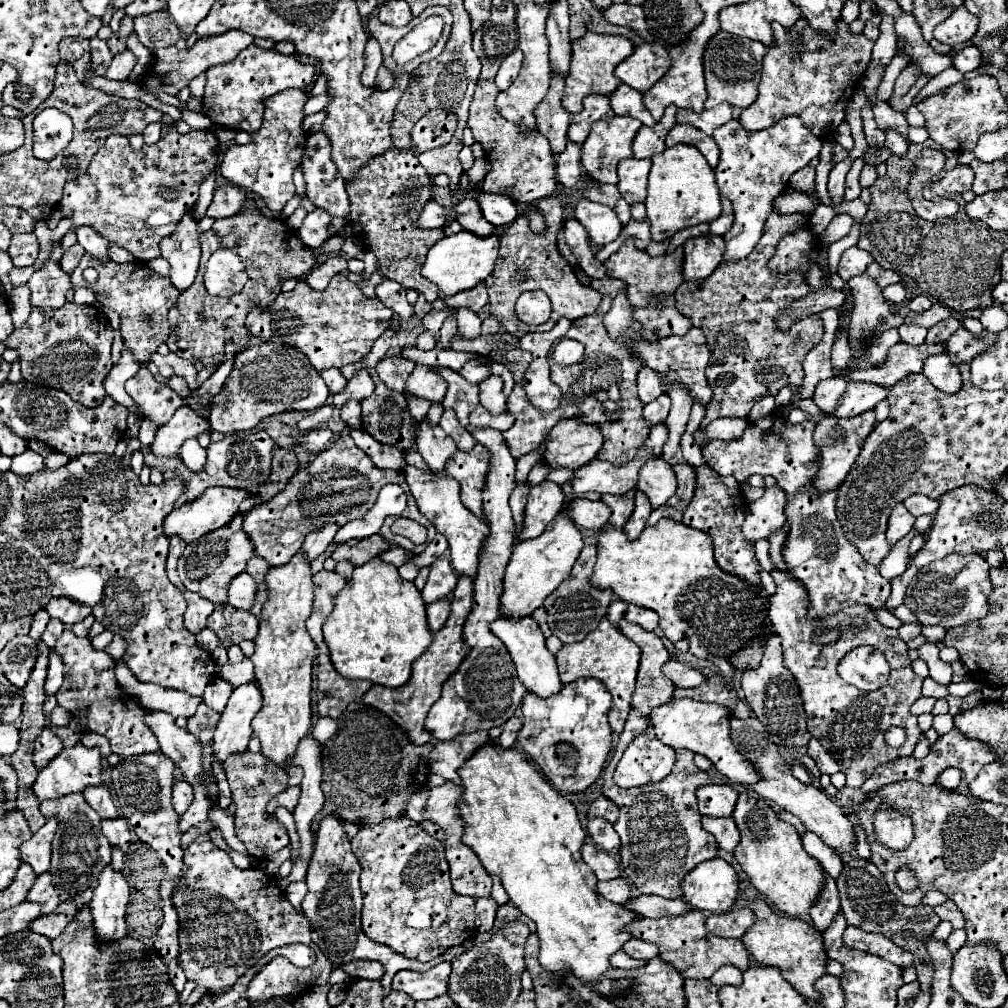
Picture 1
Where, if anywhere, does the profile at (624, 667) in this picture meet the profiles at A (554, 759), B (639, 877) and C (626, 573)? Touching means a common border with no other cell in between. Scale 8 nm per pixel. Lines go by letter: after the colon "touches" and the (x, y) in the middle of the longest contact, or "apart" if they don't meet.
A: touches (605, 688)
B: touches (625, 721)
C: apart

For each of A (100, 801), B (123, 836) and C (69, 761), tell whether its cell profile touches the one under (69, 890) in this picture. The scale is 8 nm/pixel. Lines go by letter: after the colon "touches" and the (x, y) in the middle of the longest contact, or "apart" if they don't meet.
A: touches (90, 806)
B: touches (104, 834)
C: touches (61, 796)

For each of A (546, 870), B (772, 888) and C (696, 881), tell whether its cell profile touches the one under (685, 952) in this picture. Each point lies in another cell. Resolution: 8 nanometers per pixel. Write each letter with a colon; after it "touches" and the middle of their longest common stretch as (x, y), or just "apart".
A: touches (631, 923)
B: apart
C: touches (701, 910)

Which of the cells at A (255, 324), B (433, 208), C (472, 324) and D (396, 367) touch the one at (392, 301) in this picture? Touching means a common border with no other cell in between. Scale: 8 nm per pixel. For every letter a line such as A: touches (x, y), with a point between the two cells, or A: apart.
A: touches (385, 305)
B: apart
C: apart
D: apart

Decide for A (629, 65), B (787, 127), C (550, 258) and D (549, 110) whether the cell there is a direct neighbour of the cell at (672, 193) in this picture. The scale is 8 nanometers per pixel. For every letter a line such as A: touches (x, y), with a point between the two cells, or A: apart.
A: apart
B: touches (716, 184)
C: apart
D: apart

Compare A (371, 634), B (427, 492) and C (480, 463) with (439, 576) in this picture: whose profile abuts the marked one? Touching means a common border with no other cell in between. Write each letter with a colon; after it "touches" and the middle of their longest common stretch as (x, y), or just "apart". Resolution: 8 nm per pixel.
A: touches (423, 598)
B: touches (452, 567)
C: apart

